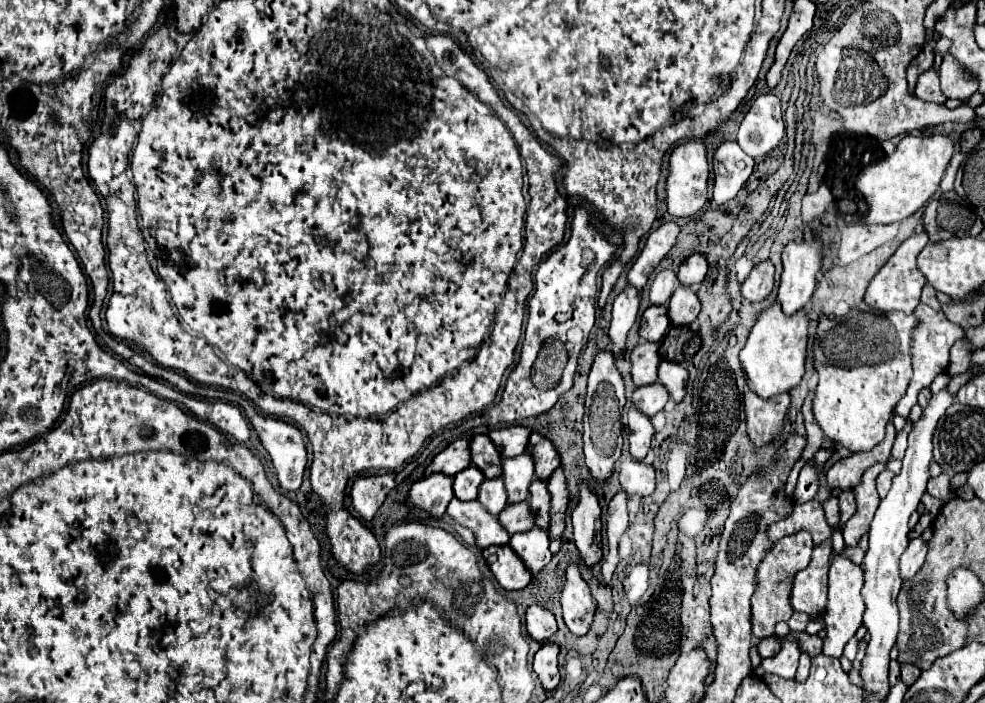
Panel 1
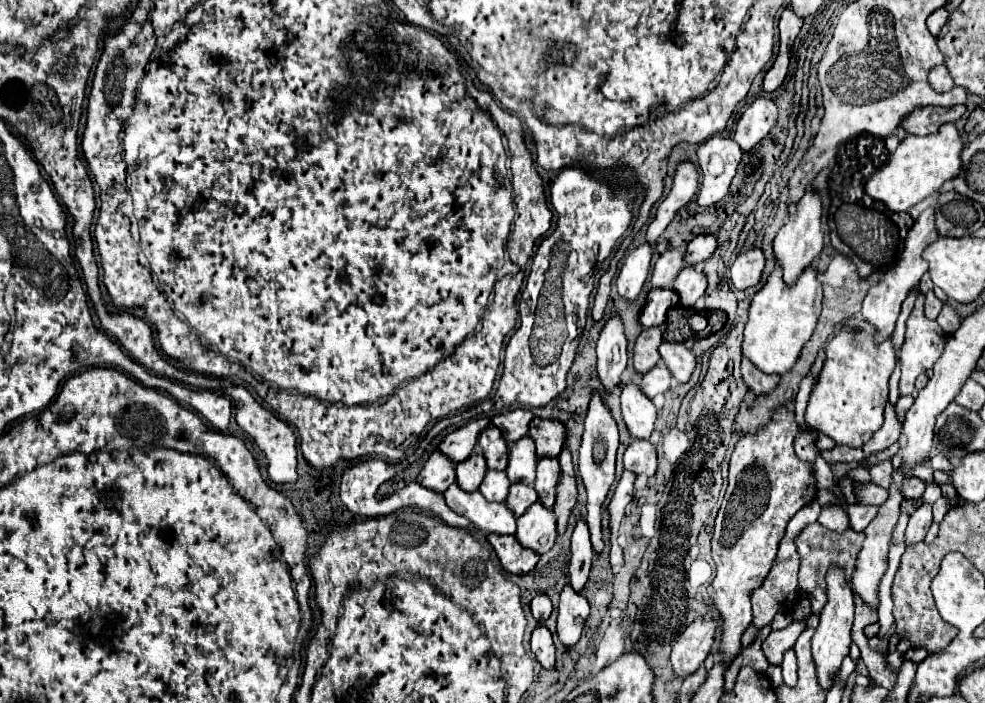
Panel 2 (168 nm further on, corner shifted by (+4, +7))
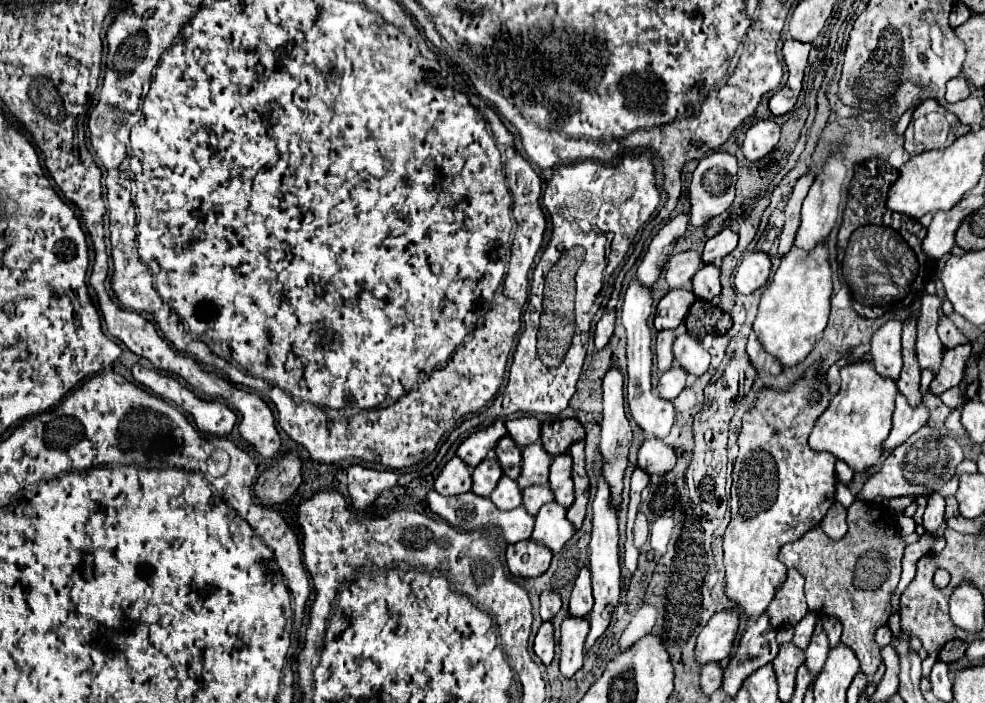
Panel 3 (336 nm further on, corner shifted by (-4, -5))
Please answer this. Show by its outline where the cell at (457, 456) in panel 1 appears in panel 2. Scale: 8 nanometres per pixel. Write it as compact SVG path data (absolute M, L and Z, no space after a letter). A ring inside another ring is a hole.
M482 418L482 420L472 420L468 422L466 426L450 432L438 446L438 450L442 454L446 454L452 462L462 462L470 456L476 440L478 440L478 434L490 424L488 418Z

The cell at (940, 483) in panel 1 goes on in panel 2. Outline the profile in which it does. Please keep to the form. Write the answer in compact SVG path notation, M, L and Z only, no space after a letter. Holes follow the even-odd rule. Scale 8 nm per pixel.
M920 478L910 480L910 484L906 484L906 498L922 498L926 486L928 486L928 482L924 482Z

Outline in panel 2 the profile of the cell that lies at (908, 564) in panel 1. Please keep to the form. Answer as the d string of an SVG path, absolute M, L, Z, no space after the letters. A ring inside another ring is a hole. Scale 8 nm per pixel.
M924 502L910 516L910 522L908 522L908 528L906 528L906 546L912 546L912 544L918 544L920 540L924 540L930 524L932 524L932 508L930 508L930 504Z

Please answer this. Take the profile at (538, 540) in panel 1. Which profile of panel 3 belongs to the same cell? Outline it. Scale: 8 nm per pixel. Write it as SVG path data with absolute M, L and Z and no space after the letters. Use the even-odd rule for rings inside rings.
M548 502L536 516L532 540L546 544L552 552L558 552L574 532L574 526L566 518L566 508L556 502Z

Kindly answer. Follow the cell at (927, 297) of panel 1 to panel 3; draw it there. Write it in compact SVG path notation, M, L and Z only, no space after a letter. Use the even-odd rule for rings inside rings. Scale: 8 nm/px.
M948 318L940 320L938 336L940 336L944 348L954 348L954 346L960 346L960 344L968 344L968 338Z

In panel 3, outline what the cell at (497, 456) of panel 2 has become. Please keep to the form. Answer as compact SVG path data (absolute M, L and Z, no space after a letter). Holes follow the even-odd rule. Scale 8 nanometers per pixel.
M504 436L496 446L496 454L500 460L502 472L516 480L520 476L520 468L522 468L522 452L514 444L514 440L510 436Z

